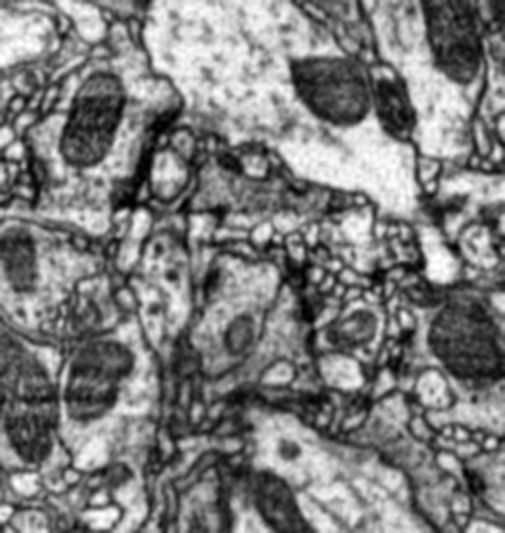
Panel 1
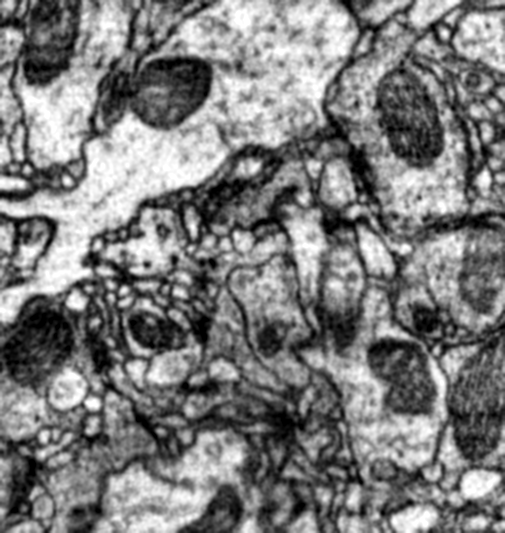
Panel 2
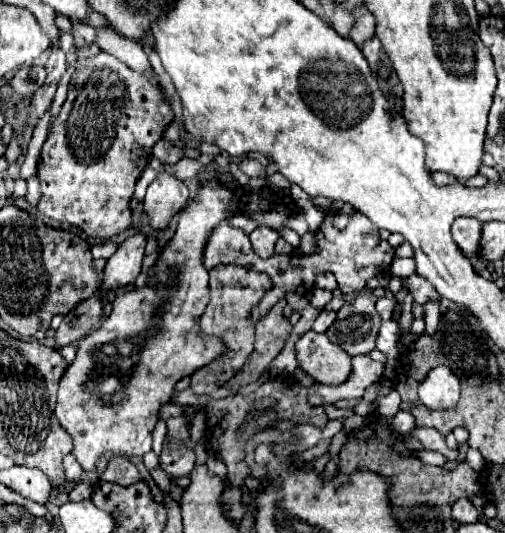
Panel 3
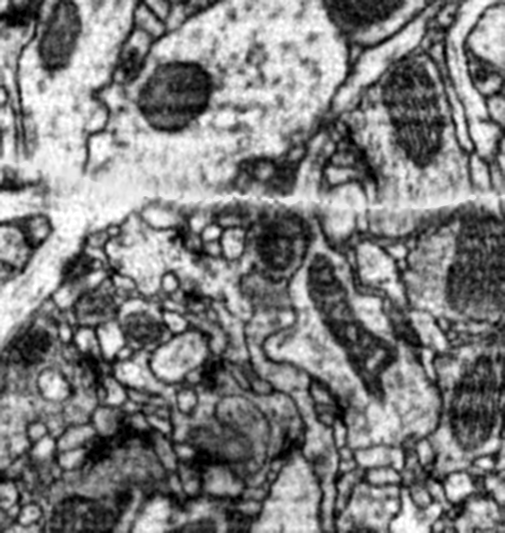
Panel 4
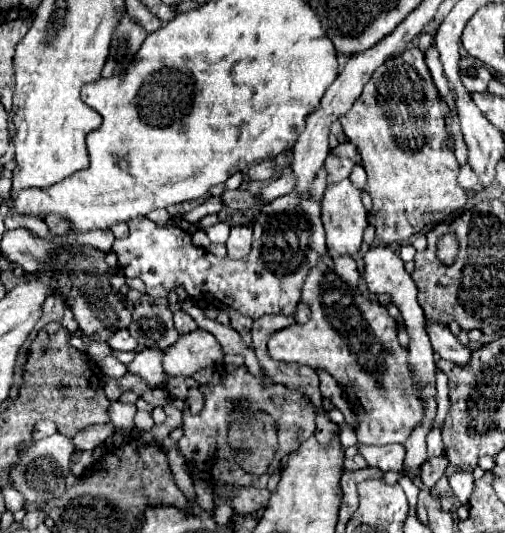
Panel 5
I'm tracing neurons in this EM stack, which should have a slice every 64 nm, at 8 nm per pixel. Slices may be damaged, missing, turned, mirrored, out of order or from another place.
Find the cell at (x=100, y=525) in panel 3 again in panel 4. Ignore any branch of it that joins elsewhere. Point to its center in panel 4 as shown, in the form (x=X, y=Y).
(x=410, y=527)

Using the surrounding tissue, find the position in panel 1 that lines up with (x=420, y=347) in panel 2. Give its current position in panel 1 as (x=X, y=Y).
(x=84, y=347)

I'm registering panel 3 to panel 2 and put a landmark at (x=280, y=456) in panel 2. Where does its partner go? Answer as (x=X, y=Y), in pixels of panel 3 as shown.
(x=224, y=456)

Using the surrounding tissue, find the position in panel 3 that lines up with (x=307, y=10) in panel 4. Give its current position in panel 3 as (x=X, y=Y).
(x=205, y=10)

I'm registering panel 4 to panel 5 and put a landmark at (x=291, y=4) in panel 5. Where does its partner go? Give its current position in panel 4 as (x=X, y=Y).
(x=299, y=4)

